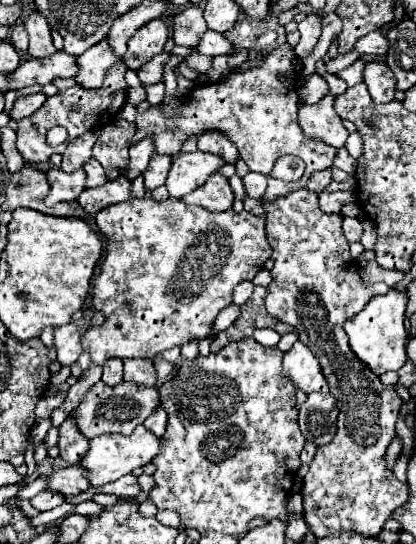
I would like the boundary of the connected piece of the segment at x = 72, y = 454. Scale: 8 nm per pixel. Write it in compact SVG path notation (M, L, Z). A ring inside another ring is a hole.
M68 415L66 421L60 425L60 439L58 439L60 455L68 463L78 463L86 455L86 449L90 449L90 441L78 433L78 425L74 425L74 415Z

